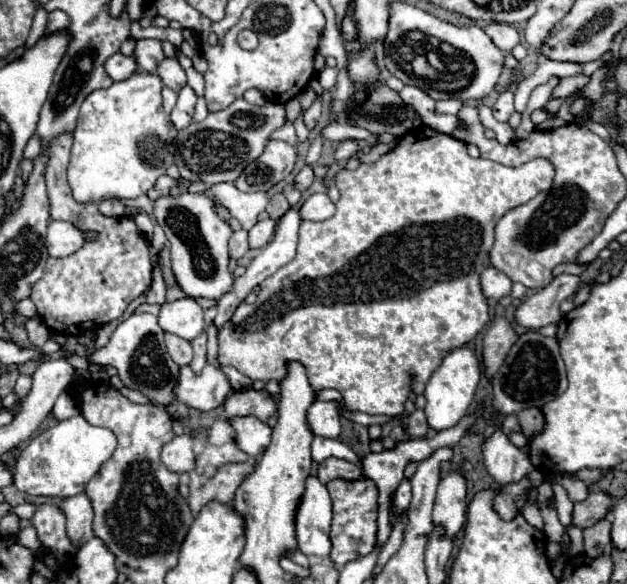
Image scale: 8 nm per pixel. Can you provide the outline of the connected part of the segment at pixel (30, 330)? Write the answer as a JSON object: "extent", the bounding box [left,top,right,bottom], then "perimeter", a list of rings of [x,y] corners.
{"extent":[24,316,49,349],"perimeter":[[[34,316],[28,319],[24,328],[31,344],[35,348],[41,349],[49,338],[49,329],[47,329],[47,326],[37,316]]]}

